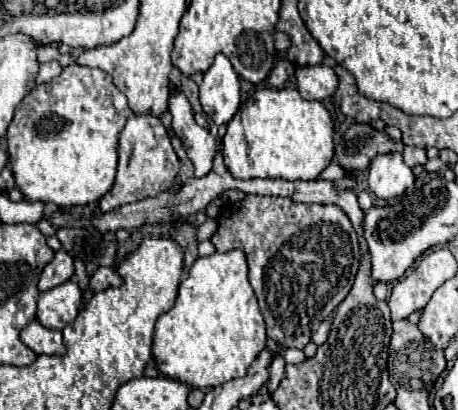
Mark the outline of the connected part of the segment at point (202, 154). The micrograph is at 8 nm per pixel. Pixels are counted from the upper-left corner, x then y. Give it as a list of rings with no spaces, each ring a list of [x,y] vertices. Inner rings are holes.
[[[171,90],[169,112],[173,114],[173,130],[181,138],[181,144],[195,166],[195,176],[203,178],[213,170],[215,156],[221,152],[219,142],[207,128],[197,126],[191,106],[181,90]]]

